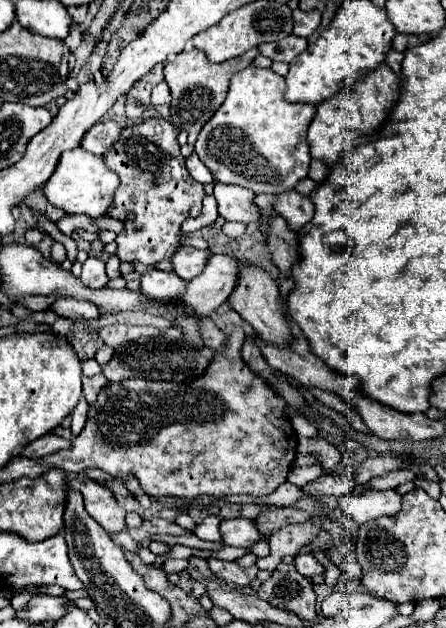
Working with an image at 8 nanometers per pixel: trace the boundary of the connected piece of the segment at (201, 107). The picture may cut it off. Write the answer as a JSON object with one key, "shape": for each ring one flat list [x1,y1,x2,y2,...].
{"shape":[[255,47,255,49,249,49,243,57,237,57,235,61,211,63,203,51,191,49,191,51,183,51,183,53,175,55,175,59,165,65,165,81,169,83,171,97,173,97,171,119,173,119,173,123,179,123,179,127,189,133,191,147,195,145,197,135,199,135,201,127,205,125,205,121,211,119,215,115,215,111,221,107,221,103,225,101,231,77,235,73,239,73,241,69,249,67,257,55,259,55,259,49]]}

